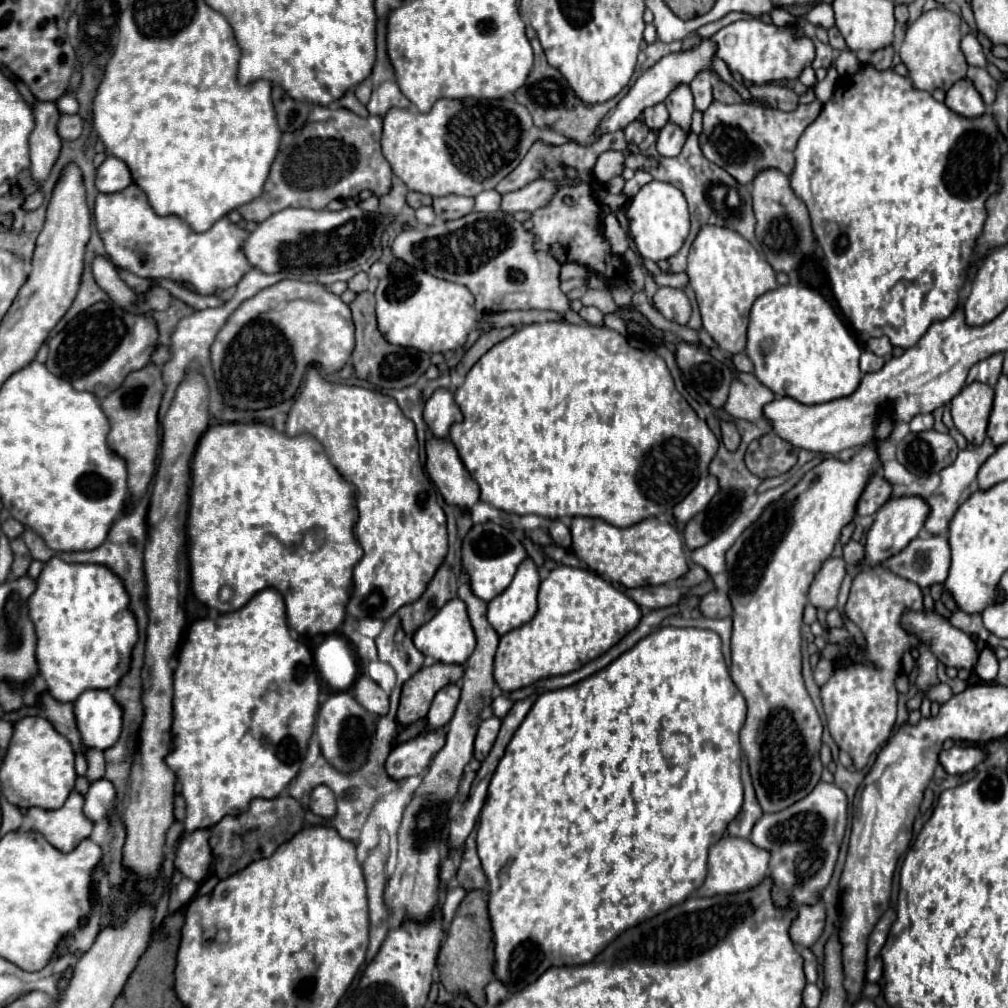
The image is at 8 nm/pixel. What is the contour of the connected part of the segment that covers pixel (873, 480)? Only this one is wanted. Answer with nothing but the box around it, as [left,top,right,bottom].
[857,476,891,516]

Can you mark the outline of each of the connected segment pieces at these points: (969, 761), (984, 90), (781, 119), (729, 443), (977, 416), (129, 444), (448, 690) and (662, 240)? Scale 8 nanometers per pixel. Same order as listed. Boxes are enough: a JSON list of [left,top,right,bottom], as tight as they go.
[[939,746,987,776],[967,68,997,110],[699,98,821,186],[721,422,741,452],[951,382,993,446],[101,364,165,502],[425,684,461,732],[627,180,689,262]]

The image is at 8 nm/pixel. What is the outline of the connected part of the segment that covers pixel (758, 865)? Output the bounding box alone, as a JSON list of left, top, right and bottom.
[697,834,769,898]

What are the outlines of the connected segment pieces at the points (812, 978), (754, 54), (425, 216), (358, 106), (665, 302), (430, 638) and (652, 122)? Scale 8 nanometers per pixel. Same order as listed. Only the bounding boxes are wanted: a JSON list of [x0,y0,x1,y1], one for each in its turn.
[[801,948,817,983],[709,20,815,84],[417,206,437,226],[339,90,369,116],[653,288,691,326],[413,598,475,666],[643,102,669,130]]

